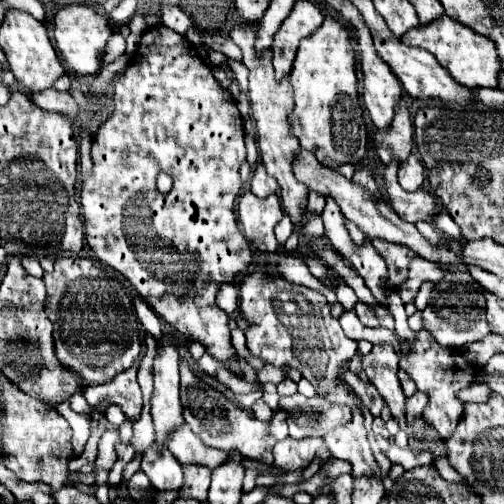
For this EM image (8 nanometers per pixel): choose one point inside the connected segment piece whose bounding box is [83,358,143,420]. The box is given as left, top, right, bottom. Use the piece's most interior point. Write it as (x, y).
(124, 391)

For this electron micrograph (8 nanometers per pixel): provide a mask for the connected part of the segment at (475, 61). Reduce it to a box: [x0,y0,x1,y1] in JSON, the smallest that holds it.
[401,14,501,88]

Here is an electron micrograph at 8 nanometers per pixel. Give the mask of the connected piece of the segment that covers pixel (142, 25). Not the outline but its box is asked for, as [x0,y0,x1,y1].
[128,14,148,35]

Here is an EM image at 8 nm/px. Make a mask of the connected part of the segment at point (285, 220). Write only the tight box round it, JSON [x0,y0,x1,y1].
[275,214,294,246]

